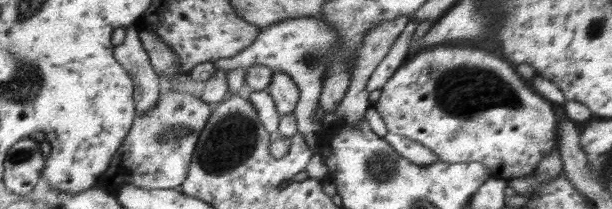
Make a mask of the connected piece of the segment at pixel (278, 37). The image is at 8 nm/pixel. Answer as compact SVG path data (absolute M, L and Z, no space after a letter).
M293 18L265 26L257 39L237 55L218 59L214 62L217 70L247 69L255 65L264 65L273 71L282 71L289 75L299 88L300 96L294 109L297 131L306 139L307 147L315 153L320 147L323 127L314 120L314 111L319 103L324 75L328 72L328 53L336 49L336 31L321 18Z

